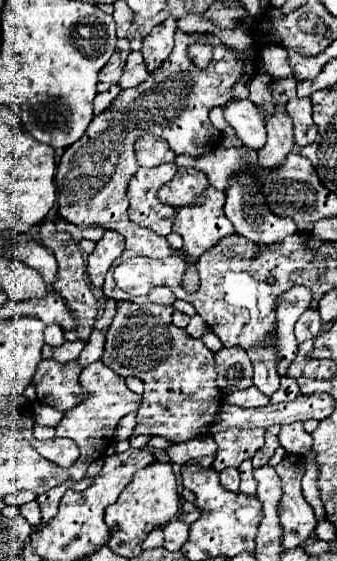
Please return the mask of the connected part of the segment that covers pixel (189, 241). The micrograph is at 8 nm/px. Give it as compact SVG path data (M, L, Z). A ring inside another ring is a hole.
M209 186L203 196L195 198L193 204L177 208L175 210L175 218L173 218L173 232L177 232L183 238L183 252L197 261L197 258L211 248L217 240L221 240L223 236L229 236L233 230L233 224L227 220L227 216L223 214L223 204L225 204L225 194L215 190L213 186Z

